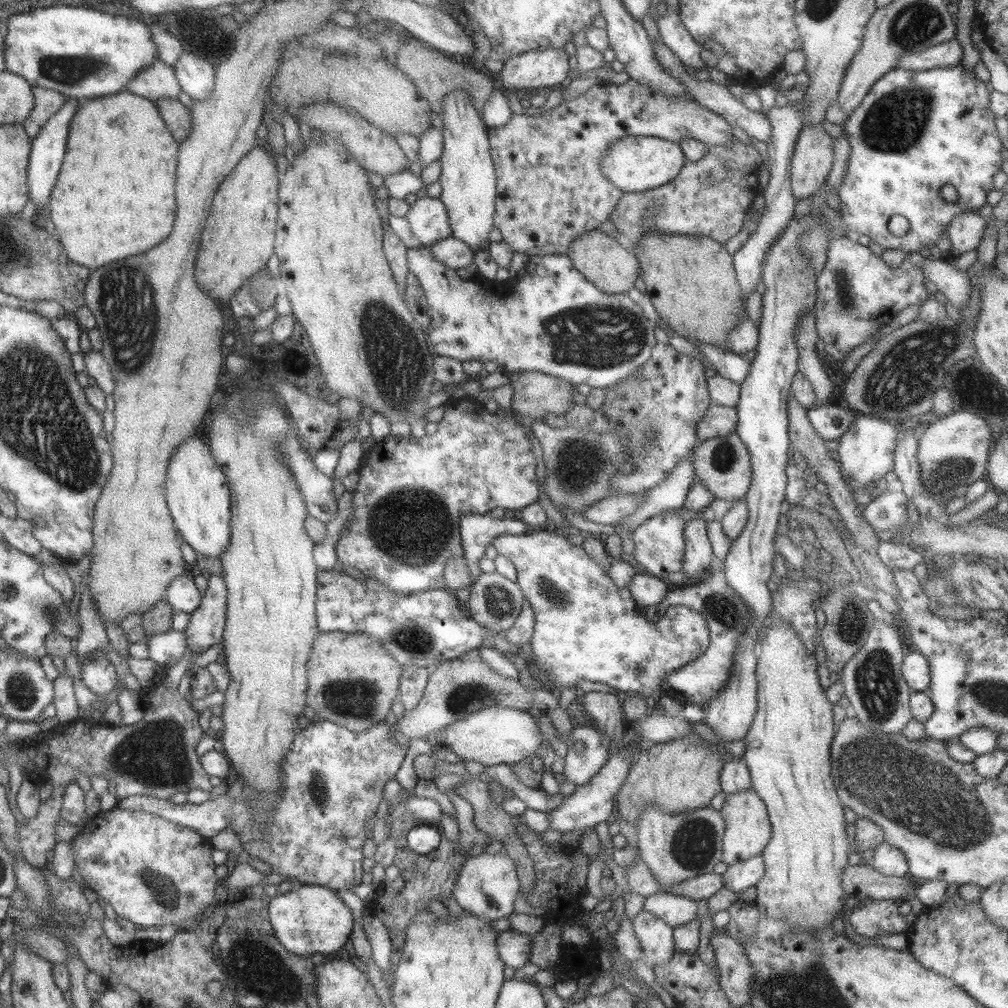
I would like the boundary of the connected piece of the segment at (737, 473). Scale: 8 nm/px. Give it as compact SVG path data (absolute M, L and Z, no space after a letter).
M732 432L704 440L692 448L692 478L698 480L715 499L737 501L747 492L751 478L750 456L745 444Z

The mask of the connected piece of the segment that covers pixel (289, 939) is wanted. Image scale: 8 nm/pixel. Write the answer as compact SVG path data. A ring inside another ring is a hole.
M298 885L293 890L277 893L268 904L268 919L272 926L275 938L279 944L297 956L309 956L309 954L331 954L337 952L347 942L353 928L353 916L351 910L343 904L335 894L335 890L319 885Z

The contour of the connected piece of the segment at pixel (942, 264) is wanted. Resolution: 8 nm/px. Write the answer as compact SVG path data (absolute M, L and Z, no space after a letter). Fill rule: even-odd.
M949 257L938 260L925 258L920 269L951 305L959 311L965 308L973 287L972 280L967 278L964 272L953 270L949 264Z

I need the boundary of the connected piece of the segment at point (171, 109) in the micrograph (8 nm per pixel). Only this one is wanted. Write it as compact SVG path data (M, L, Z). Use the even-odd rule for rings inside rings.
M162 98L155 102L164 125L179 143L190 133L190 110L175 98Z

